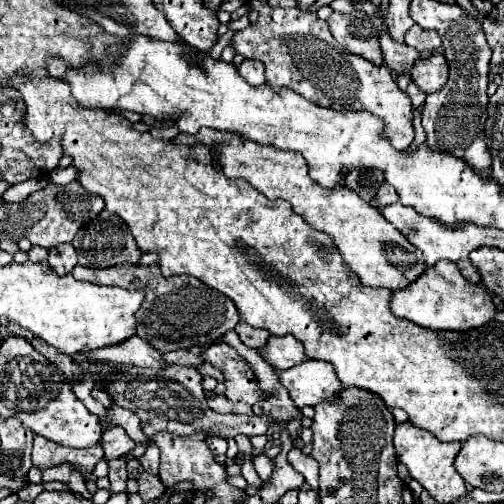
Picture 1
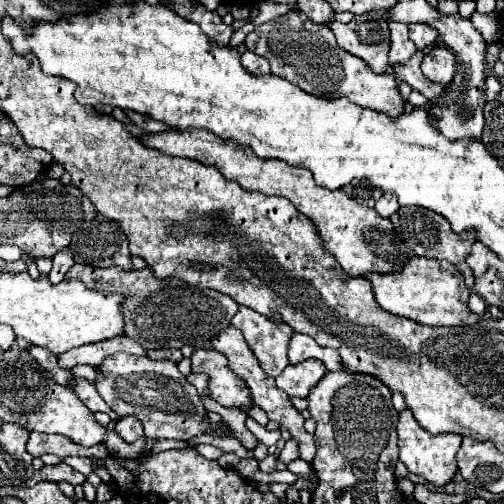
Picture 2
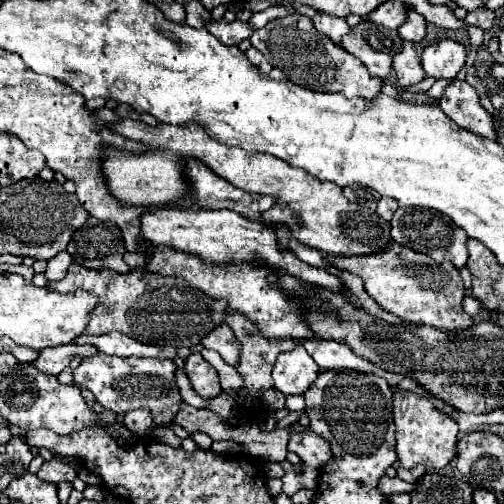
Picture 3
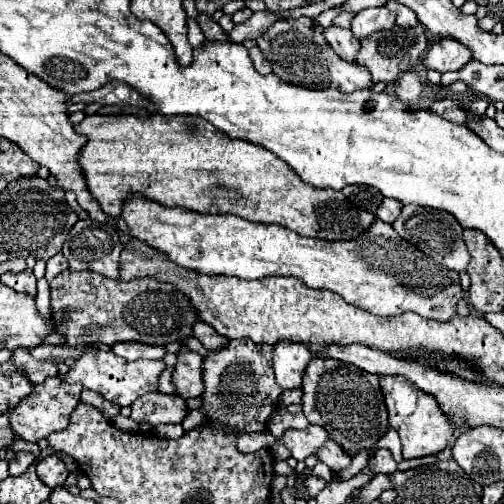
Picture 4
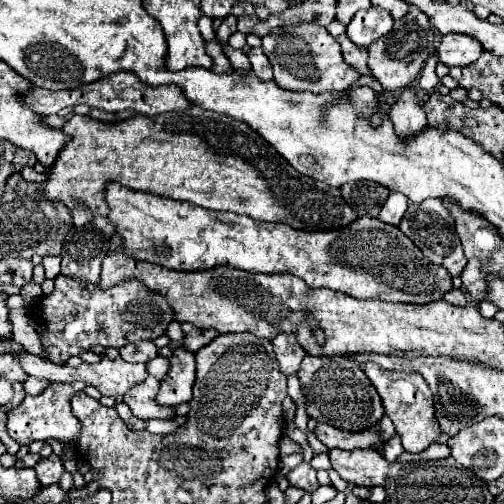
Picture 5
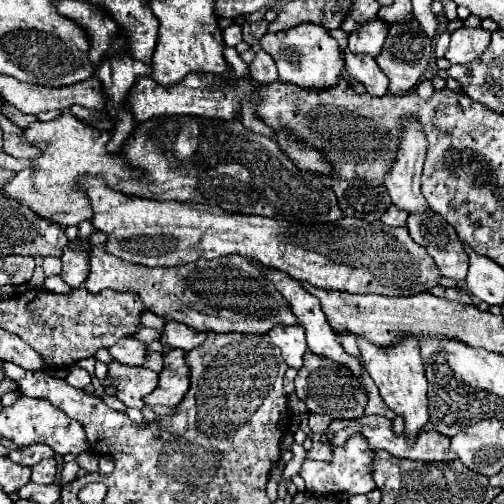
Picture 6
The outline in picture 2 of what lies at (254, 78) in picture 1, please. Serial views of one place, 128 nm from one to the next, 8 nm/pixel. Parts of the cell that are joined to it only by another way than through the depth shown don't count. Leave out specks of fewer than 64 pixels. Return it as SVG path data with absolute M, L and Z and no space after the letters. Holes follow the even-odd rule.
M248 50L242 54L242 66L250 74L254 74L254 76L266 76L266 74L270 74L268 60L266 58L260 58L260 56L256 56L254 52L248 52Z

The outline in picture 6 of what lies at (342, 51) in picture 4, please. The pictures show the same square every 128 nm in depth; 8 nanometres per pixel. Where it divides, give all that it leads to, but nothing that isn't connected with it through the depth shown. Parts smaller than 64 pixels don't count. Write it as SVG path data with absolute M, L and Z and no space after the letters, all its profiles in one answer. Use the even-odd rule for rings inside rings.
M346 48L344 50L344 58L346 58L346 72L352 78L356 78L358 82L362 82L370 96L388 94L388 78L378 68L378 64L374 62L372 56L354 56Z

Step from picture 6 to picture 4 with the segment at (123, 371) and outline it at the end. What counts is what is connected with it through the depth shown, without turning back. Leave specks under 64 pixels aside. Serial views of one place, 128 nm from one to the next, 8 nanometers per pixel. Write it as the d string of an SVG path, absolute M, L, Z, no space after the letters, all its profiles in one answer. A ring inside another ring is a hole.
M150 392L140 396L132 404L130 418L134 422L146 422L150 426L158 424L180 424L188 416L186 400L174 394Z

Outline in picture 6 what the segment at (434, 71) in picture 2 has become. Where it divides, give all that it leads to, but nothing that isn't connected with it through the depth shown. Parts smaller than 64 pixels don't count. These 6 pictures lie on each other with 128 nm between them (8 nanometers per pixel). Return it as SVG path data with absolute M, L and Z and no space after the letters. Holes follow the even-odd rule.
M458 28L450 36L446 60L450 64L468 64L476 60L490 44L490 32L484 28Z

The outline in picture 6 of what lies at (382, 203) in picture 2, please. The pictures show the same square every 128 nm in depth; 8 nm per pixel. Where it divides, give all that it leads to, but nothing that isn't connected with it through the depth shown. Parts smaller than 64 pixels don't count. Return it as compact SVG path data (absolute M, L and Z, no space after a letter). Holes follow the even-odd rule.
M390 206L384 214L382 214L382 222L384 224L388 224L388 226L404 226L406 224L406 218L408 218L408 214L404 212L404 210L398 210L398 208L394 208L394 206Z

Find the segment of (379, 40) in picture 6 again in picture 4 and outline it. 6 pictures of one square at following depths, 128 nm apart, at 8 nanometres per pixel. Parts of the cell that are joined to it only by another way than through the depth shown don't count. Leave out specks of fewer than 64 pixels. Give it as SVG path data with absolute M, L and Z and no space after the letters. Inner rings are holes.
M368 8L354 16L350 30L356 38L366 38L372 32L388 30L394 24L396 24L396 14L390 12L388 8Z

